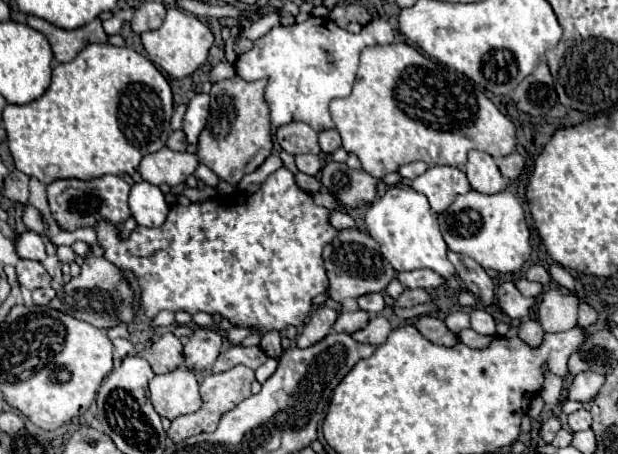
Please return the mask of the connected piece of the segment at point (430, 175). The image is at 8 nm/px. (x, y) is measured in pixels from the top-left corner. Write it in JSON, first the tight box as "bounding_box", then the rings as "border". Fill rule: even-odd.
{"bounding_box":[411,167,471,213],"border":[[[429,167],[413,179],[411,187],[429,199],[435,213],[443,213],[457,195],[471,189],[465,173],[457,167]]]}

